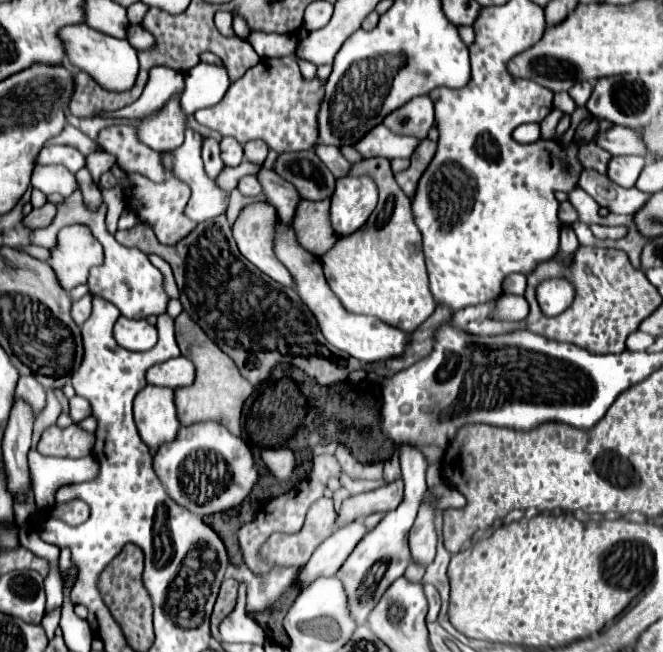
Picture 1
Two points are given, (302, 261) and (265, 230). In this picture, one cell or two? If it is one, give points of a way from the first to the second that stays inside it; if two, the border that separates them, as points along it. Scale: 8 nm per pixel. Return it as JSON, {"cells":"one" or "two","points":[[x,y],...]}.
{"cells":"two","points":[[278,222],[276,224],[274,242],[275,253],[278,260],[286,266],[294,277],[295,288]]}

